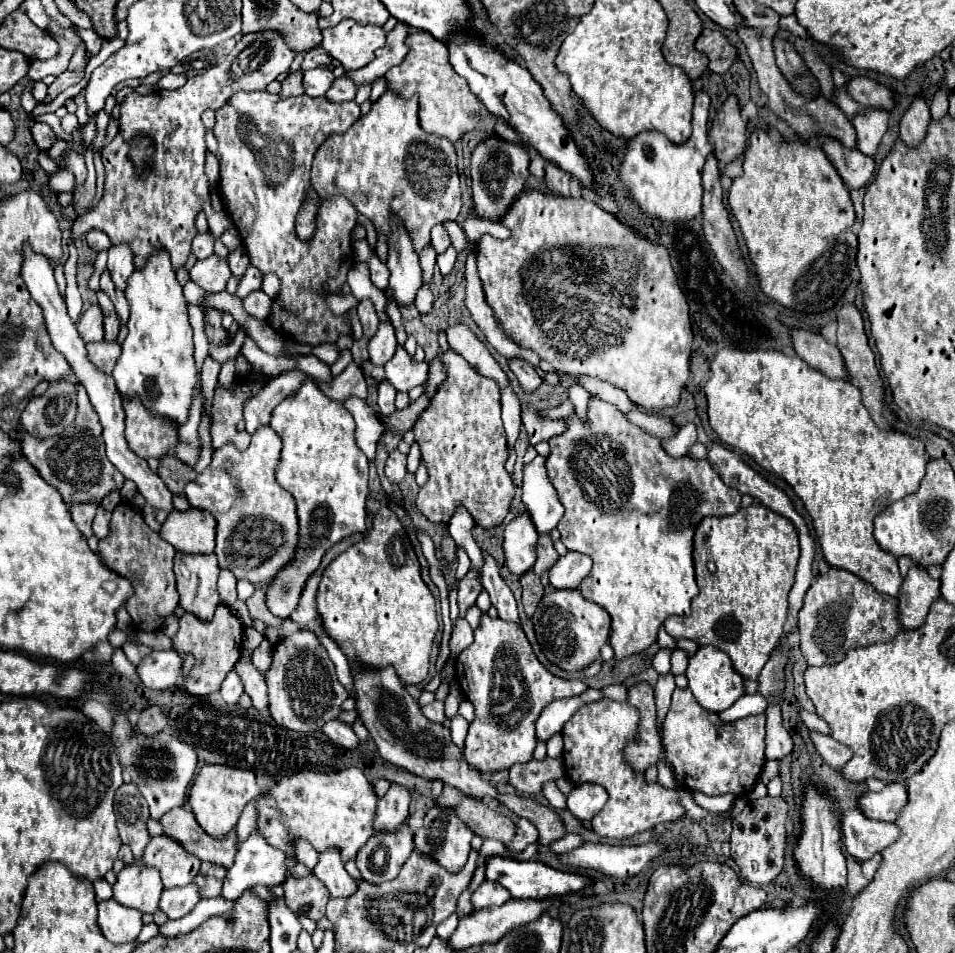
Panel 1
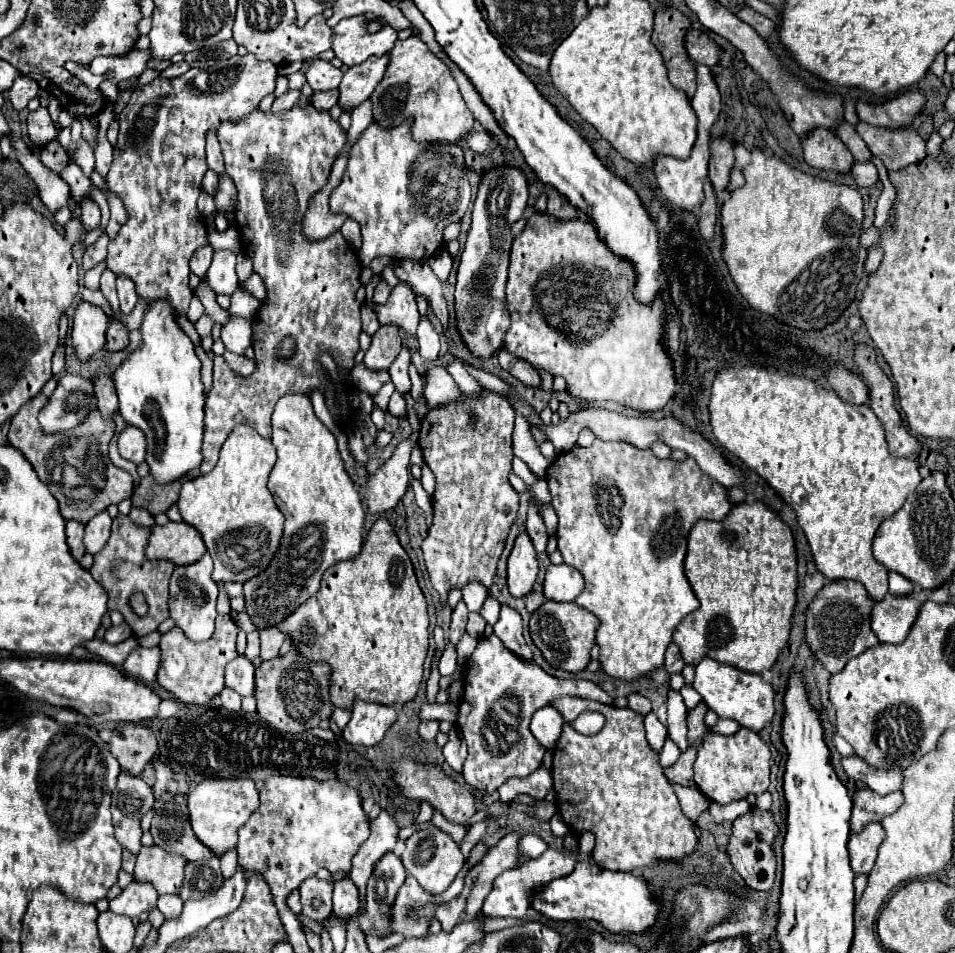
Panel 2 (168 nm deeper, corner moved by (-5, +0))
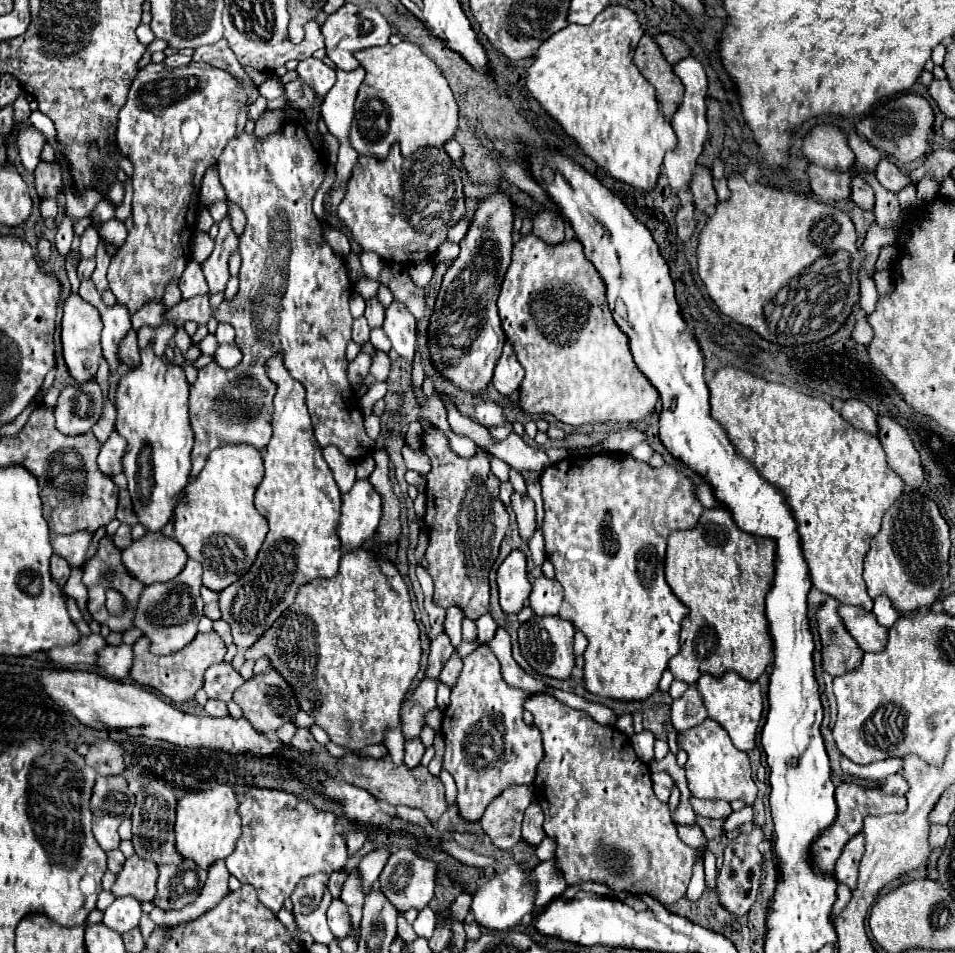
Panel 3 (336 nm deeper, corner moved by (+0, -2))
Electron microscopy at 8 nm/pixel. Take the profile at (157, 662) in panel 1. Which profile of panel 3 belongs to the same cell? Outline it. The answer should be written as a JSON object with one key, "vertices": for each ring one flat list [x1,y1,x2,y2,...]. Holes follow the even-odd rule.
{"vertices":[[105,645,97,653,97,665,113,679,125,679,133,663,133,651,129,645]]}

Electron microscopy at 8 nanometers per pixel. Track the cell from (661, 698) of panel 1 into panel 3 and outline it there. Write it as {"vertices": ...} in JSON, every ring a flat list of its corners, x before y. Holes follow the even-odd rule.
{"vertices":[[691,797,691,805,693,811,703,815,703,817,711,817,711,819,727,819,731,815,731,805,727,801,717,801,717,799,697,799]]}

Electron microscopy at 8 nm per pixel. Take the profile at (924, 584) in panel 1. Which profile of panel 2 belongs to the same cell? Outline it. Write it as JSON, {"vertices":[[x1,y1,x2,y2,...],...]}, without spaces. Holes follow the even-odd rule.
{"vertices":[[914,593,910,595,886,595,872,609,872,629,882,643,902,643,918,619,922,603]]}

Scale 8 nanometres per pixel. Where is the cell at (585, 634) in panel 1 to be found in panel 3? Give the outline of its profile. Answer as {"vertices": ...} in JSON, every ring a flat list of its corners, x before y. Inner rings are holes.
{"vertices":[[533,615,529,621,521,623,517,639,521,653,527,659,527,663,533,667,533,671,553,679,567,679,575,667,573,635,575,635,575,627,571,625,571,621,563,621,557,615,555,617]]}

